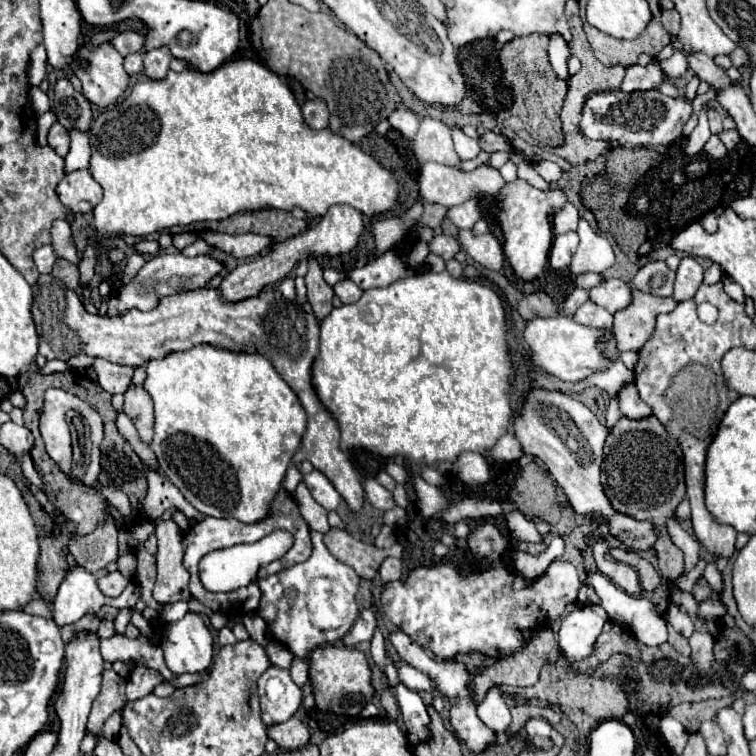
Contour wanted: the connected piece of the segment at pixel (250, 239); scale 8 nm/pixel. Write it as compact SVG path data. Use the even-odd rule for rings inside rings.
M203 231L199 233L201 239L205 239L209 245L219 247L227 255L247 259L247 257L257 257L259 253L265 253L273 239L265 235L255 235L255 233L243 233L243 235L227 235L227 233L217 233L217 231Z

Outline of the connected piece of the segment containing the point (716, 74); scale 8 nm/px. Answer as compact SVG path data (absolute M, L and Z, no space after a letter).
M693 53L693 55L687 55L687 61L689 61L689 67L695 71L695 75L705 81L715 93L717 91L725 91L725 87L729 87L729 83L733 83L725 69L719 67L711 57L703 55L703 53Z

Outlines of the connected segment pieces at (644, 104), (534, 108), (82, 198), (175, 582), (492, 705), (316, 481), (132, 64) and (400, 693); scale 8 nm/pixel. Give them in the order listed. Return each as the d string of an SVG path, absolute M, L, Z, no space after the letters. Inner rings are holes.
M607 91L607 93L595 93L587 99L583 115L581 115L581 131L589 139L603 139L603 141L613 141L613 143L627 143L631 147L657 147L657 145L669 145L679 139L683 125L689 121L693 115L691 101L679 101L679 99L669 99L661 91L635 91L635 93L623 93L623 91Z
M533 33L527 37L517 37L501 49L499 61L505 75L505 85L509 85L515 95L513 107L505 115L521 117L529 135L535 141L545 143L549 147L561 147L565 139L563 139L559 113L567 95L567 83L561 81L557 73L553 71L549 63L549 55L547 55L547 45L549 45L547 35Z
M79 169L63 177L63 181L57 187L57 195L67 209L85 215L91 213L93 207L101 201L103 189L93 179L89 169Z
M173 519L155 523L157 535L157 581L153 595L159 603L189 599L189 571L183 567L183 535Z
M497 687L489 689L487 697L479 705L479 717L493 731L499 731L499 733L511 731L511 711L505 705L505 701L501 697L501 691Z
M311 471L309 475L303 475L303 483L309 487L313 499L323 505L327 511L337 509L337 505L341 503L341 495L337 493L337 489L333 487L333 483L321 473L321 471Z
M133 53L125 57L125 71L129 75L139 75L143 73L143 53Z
M403 683L395 687L395 697L401 709L403 721L407 725L407 731L409 731L407 733L409 741L415 745L421 741L427 741L429 739L429 715L421 697L415 691L407 689Z

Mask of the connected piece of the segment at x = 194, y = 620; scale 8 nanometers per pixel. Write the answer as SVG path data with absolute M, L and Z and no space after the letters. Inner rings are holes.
M191 611L165 627L161 649L167 667L177 675L207 671L213 663L213 635L201 615Z

